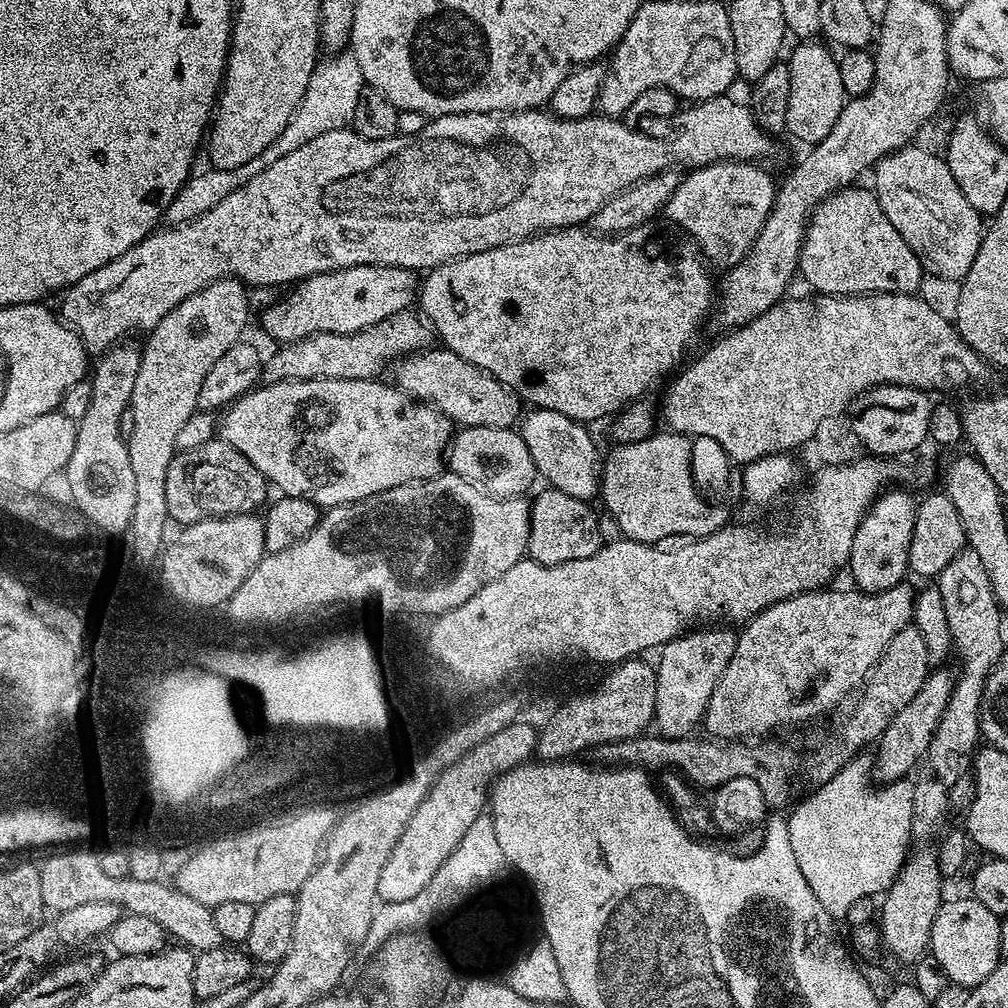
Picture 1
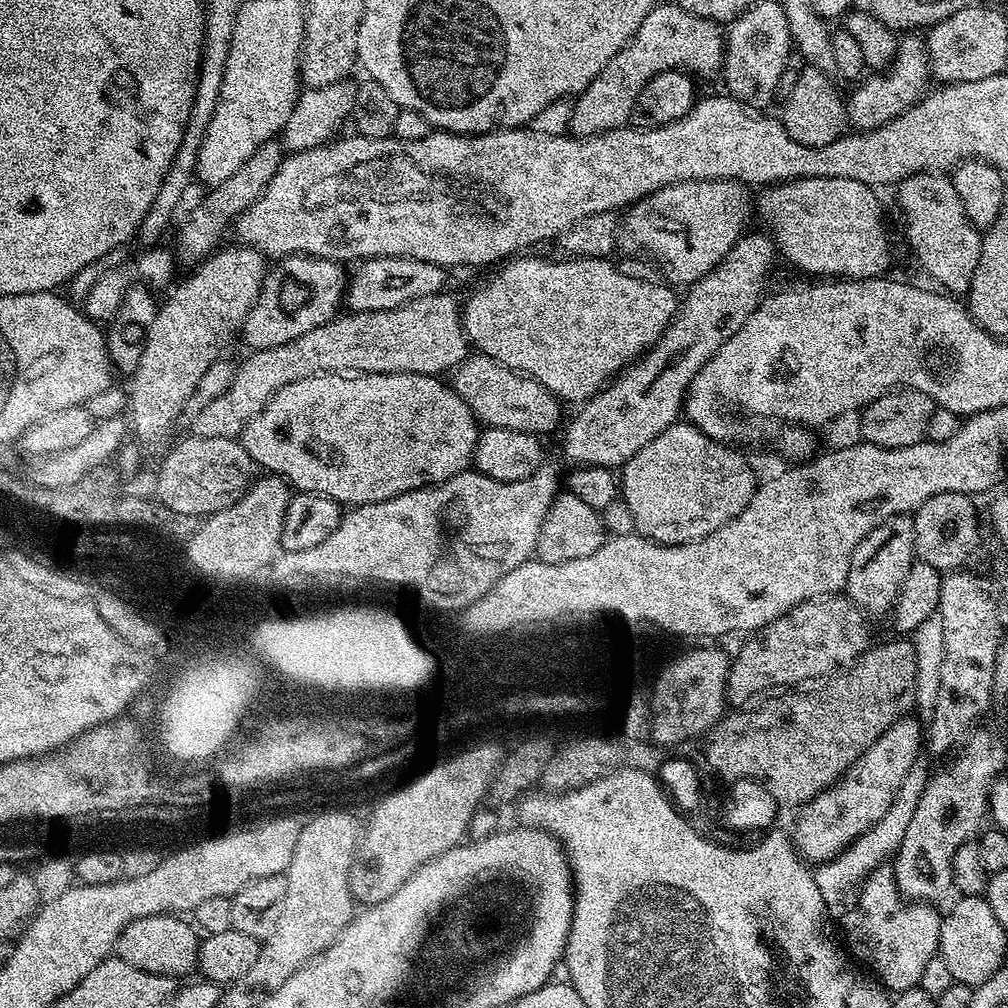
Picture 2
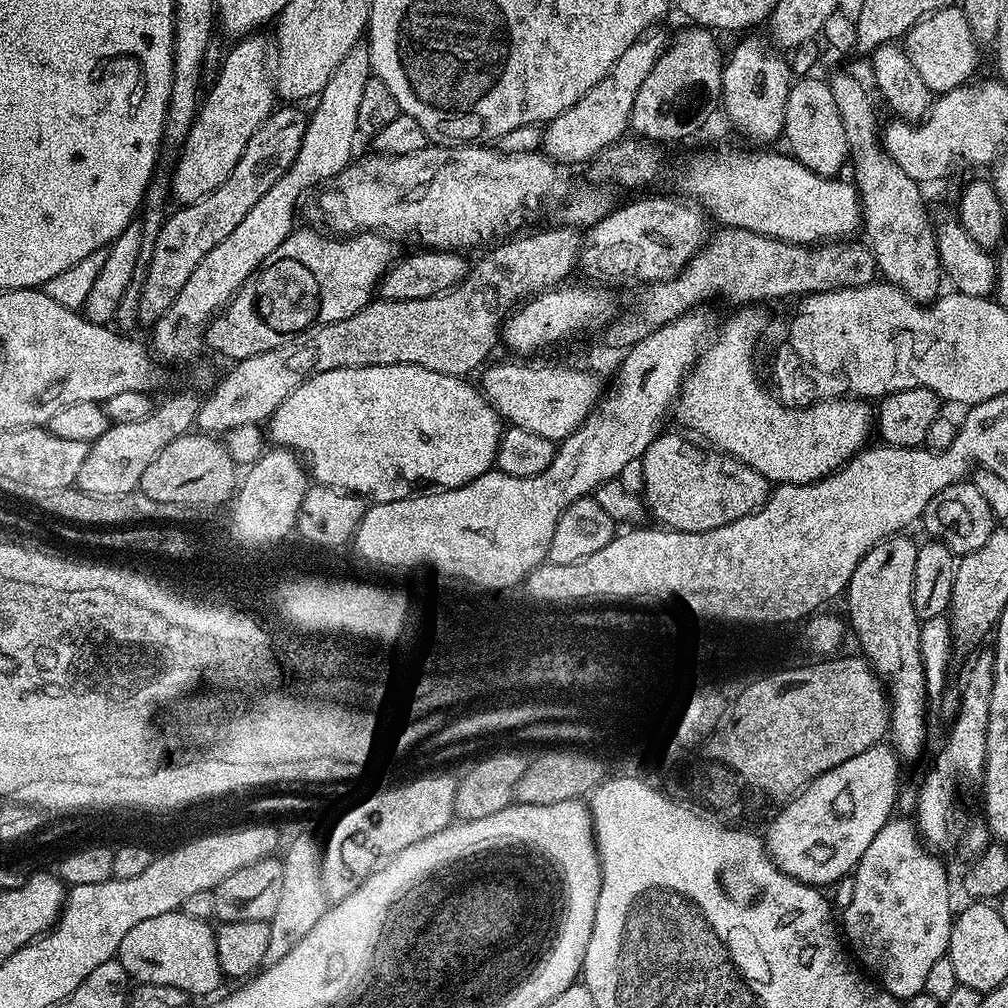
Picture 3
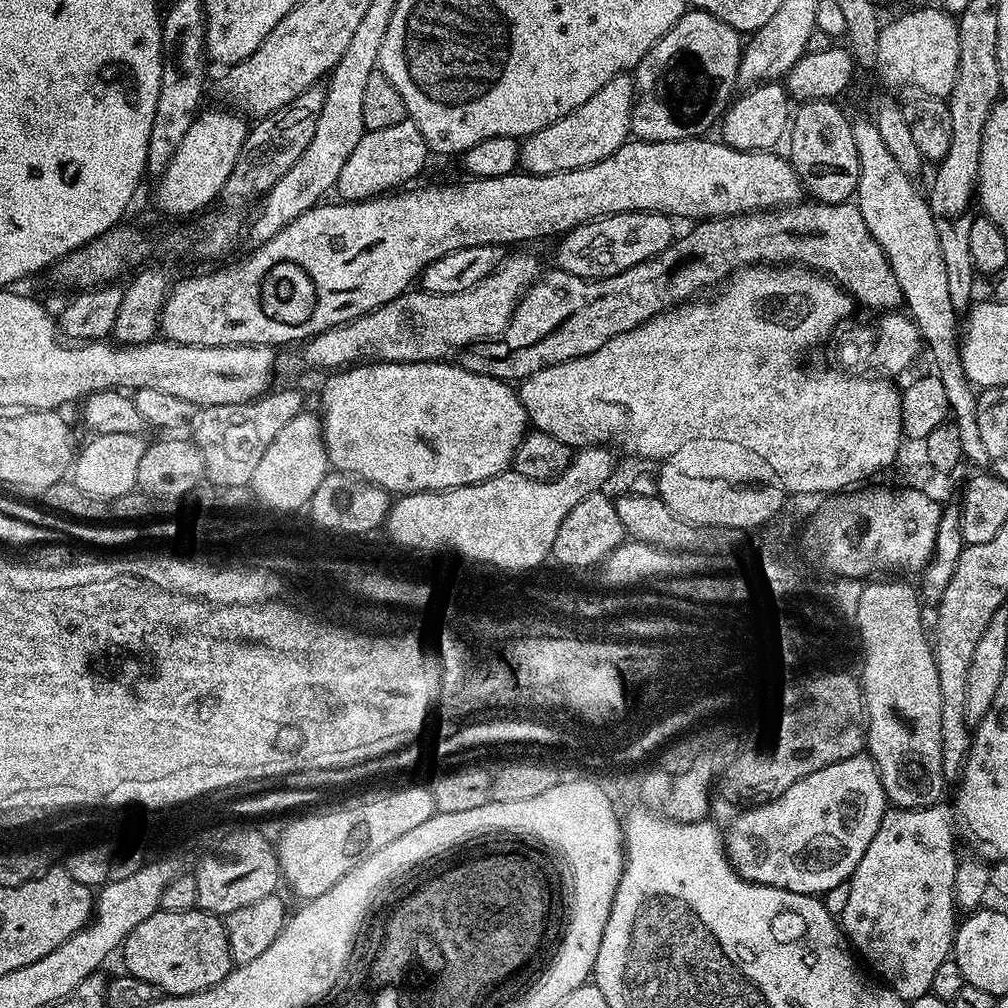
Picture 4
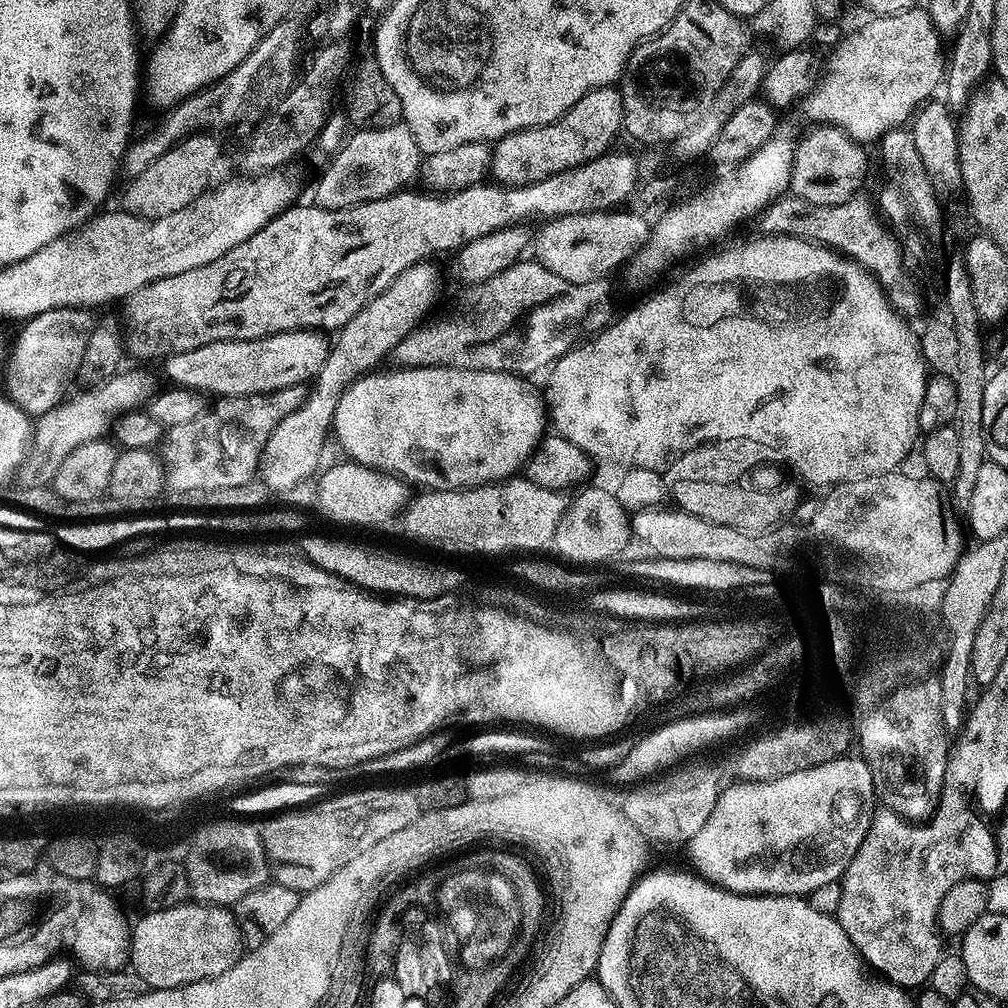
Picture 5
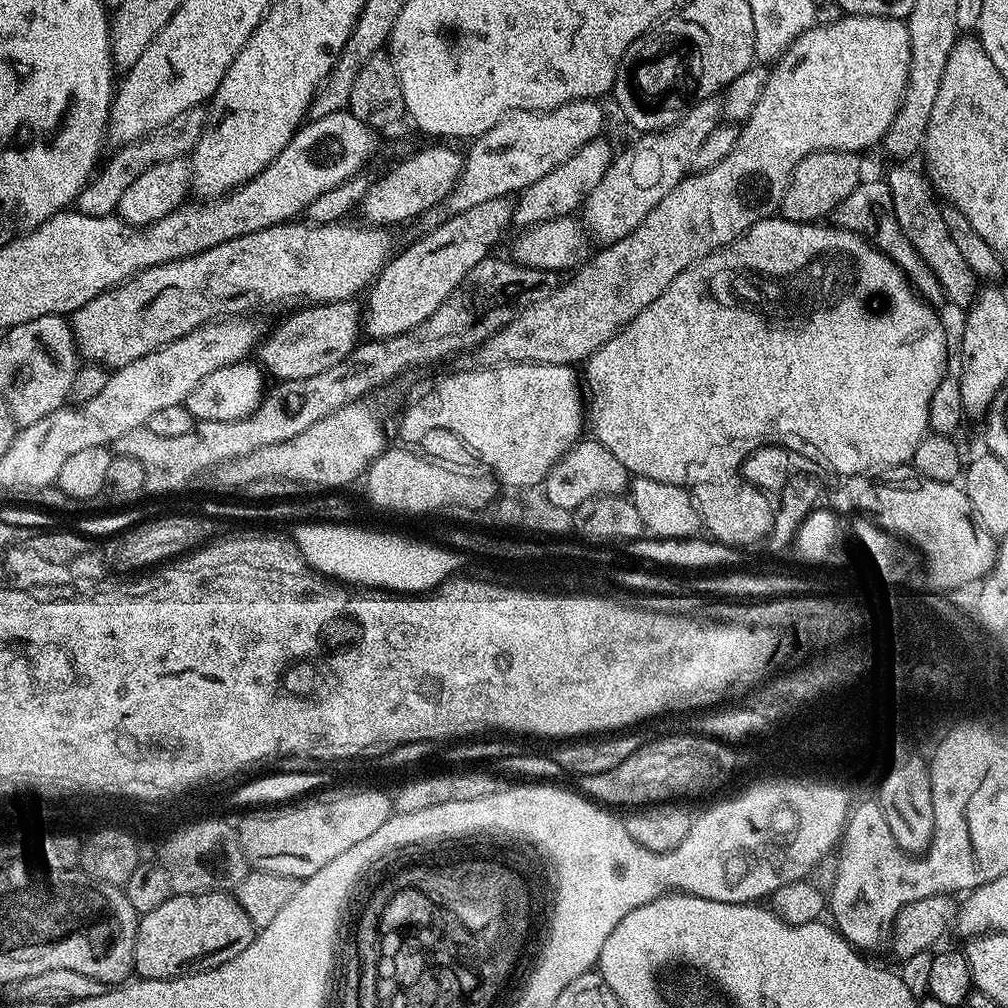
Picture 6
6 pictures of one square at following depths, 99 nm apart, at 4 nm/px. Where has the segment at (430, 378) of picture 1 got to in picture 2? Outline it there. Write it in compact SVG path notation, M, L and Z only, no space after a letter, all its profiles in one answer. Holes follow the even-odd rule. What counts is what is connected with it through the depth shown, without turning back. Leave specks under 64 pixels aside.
M469 355L451 373L450 386L464 399L466 406L470 406L477 421L483 422L489 428L509 428L541 434L540 432L552 432L556 427L561 427L561 401L531 376L514 372L504 364L491 360L489 356Z

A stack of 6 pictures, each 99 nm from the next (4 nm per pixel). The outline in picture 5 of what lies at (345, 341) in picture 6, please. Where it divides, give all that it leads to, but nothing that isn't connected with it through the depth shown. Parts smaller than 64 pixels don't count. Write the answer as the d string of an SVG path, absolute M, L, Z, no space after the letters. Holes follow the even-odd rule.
M297 330L257 340L219 340L170 357L175 383L181 388L216 392L221 397L258 395L279 388L307 385L322 370L330 340L320 330Z

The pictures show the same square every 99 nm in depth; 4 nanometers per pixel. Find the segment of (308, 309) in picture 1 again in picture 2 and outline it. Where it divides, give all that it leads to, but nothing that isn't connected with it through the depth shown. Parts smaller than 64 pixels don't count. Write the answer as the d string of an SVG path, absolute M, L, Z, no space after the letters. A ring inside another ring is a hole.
M374 256L371 260L363 261L356 273L351 273L346 284L346 304L354 312L373 312L374 310L390 310L402 306L411 300L432 296L435 292L445 291L449 273L434 262L422 262L414 258L401 256Z

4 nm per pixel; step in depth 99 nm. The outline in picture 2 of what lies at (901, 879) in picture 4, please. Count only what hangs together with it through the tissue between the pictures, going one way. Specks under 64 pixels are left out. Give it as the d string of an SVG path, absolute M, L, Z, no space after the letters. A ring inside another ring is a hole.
M888 866L874 869L859 890L858 904L844 912L843 943L847 951L860 959L889 993L917 987L922 970L940 951L941 913L936 913L931 903L905 900L896 888L896 873Z

